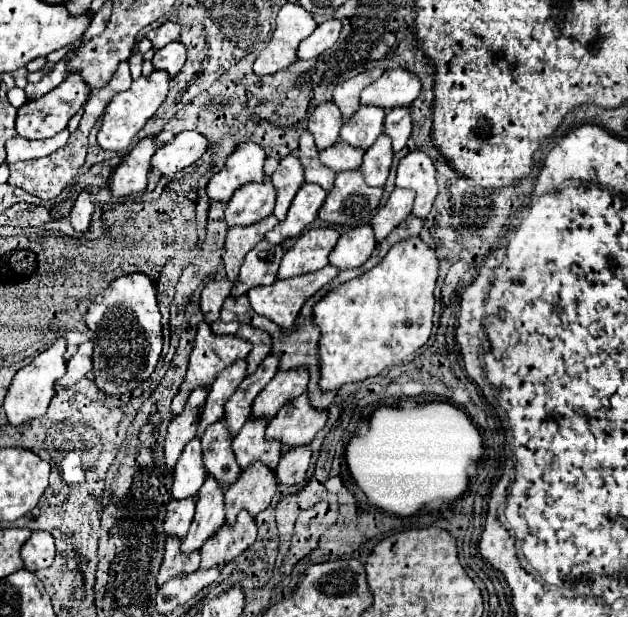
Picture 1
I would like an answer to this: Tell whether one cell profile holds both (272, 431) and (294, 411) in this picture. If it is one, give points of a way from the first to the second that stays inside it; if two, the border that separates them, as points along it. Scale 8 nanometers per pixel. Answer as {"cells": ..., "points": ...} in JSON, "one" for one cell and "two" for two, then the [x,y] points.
{"cells":"one","points":[[288,423]]}

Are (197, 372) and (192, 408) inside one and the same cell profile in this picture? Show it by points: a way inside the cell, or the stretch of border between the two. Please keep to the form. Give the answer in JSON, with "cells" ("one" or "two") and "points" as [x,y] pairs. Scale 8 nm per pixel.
{"cells":"two","points":[[173,417],[180,416],[180,413],[182,413],[184,405],[188,400],[188,397],[194,392],[194,389],[209,388]]}

